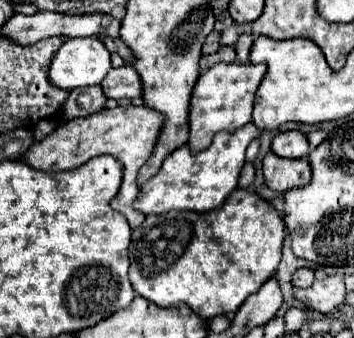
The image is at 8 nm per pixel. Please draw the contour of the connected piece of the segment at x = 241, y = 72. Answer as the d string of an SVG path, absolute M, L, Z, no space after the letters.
M215 64L197 78L189 106L189 150L193 154L207 148L217 132L233 132L251 122L255 92L267 72L265 64Z

